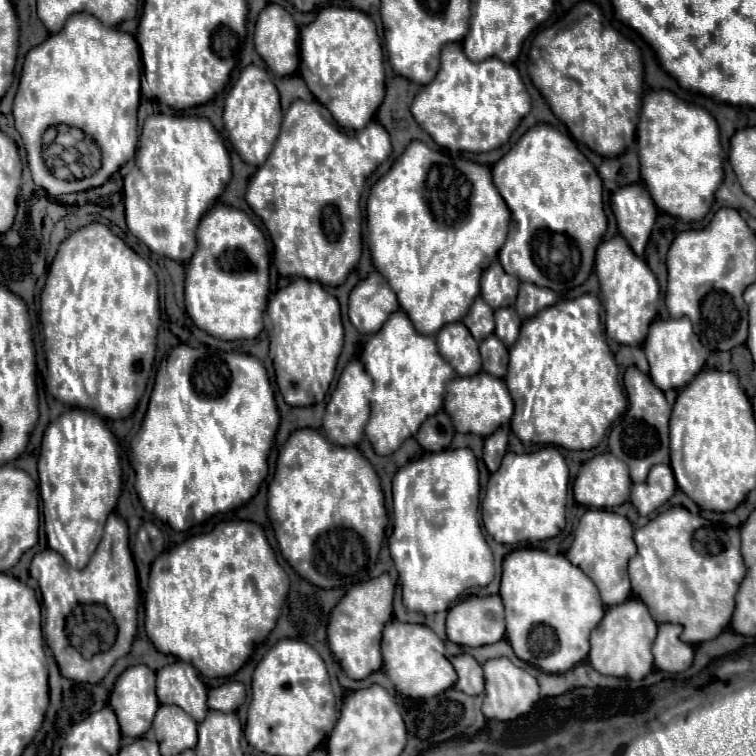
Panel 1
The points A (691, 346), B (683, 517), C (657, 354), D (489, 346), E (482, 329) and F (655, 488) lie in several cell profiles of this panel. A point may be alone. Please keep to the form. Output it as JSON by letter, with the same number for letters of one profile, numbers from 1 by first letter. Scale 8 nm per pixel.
{"A":1,"B":2,"C":1,"D":3,"E":4,"F":5}

